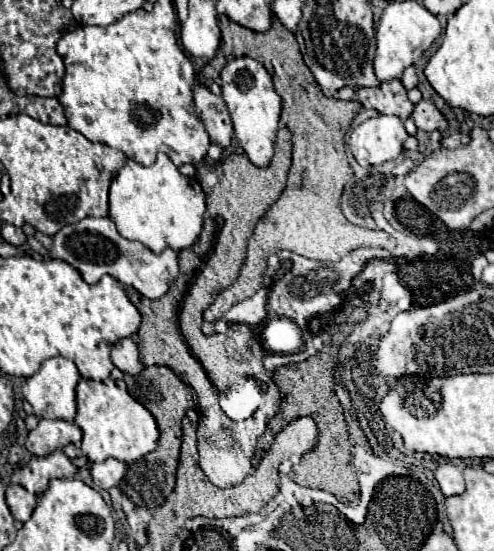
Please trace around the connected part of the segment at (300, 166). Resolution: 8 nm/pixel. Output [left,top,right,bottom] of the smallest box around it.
[199,16,395,336]

